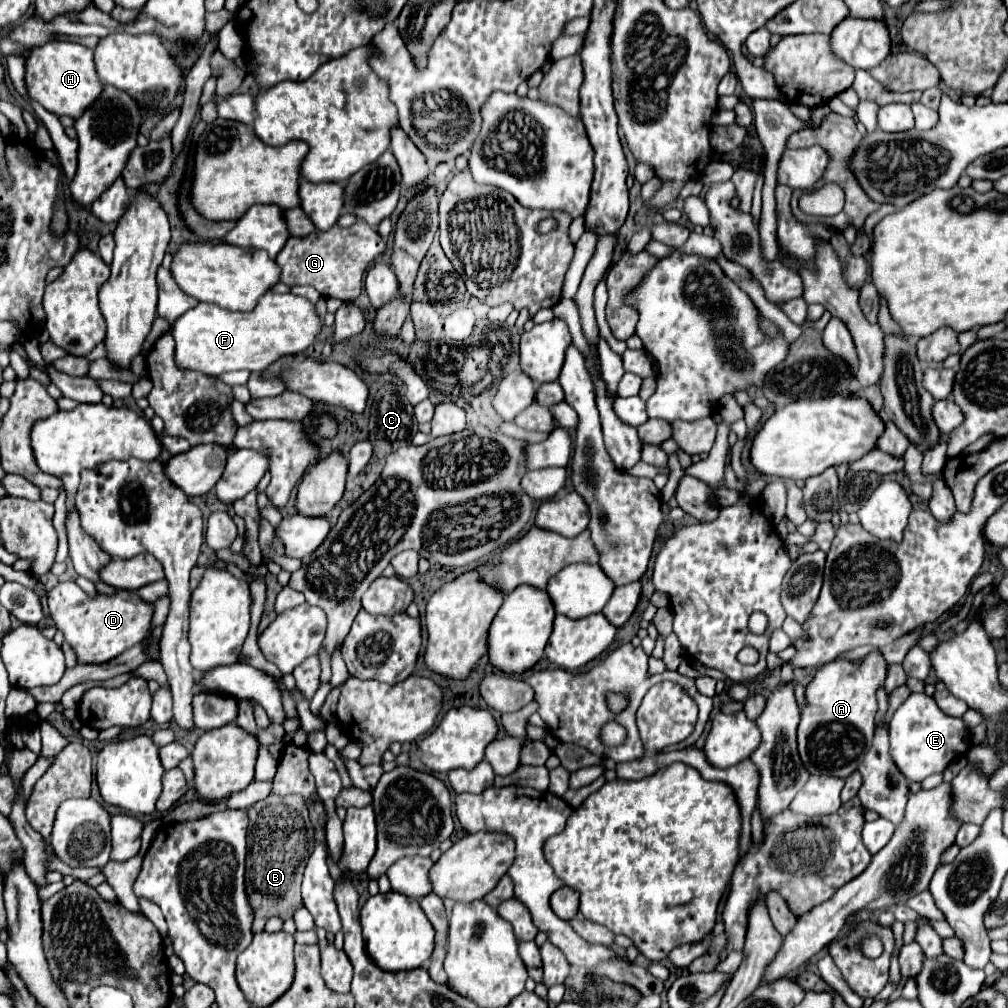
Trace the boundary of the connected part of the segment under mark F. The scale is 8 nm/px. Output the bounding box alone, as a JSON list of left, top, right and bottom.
[171,292,323,376]

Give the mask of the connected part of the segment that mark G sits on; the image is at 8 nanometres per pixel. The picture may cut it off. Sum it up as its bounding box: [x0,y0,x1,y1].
[277,220,385,302]

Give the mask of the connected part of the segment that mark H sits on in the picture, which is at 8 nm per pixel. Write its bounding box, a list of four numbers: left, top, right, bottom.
[25,42,103,120]

